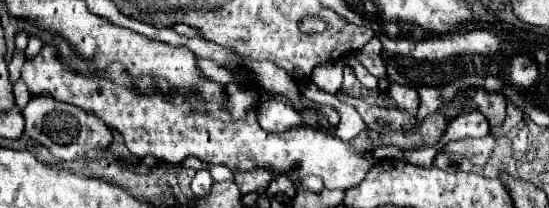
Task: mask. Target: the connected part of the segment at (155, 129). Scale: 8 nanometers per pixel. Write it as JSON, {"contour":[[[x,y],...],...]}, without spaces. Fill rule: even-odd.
{"contour":[[[43,47],[41,55],[31,63],[23,65],[23,81],[31,95],[49,93],[55,101],[77,105],[89,113],[95,113],[105,125],[115,127],[125,135],[127,149],[143,159],[153,155],[157,159],[169,163],[181,163],[185,157],[193,155],[207,163],[225,163],[229,169],[267,169],[273,175],[291,175],[291,169],[297,179],[319,173],[327,189],[349,189],[363,181],[373,159],[367,151],[357,153],[339,139],[333,139],[325,133],[317,133],[313,129],[291,129],[285,133],[265,133],[255,113],[247,113],[243,121],[219,121],[205,117],[199,111],[199,117],[193,111],[191,101],[183,101],[175,105],[171,99],[163,97],[159,89],[153,95],[143,97],[137,89],[127,85],[115,85],[105,75],[77,75],[71,69],[63,67],[55,59],[53,47]]]}

